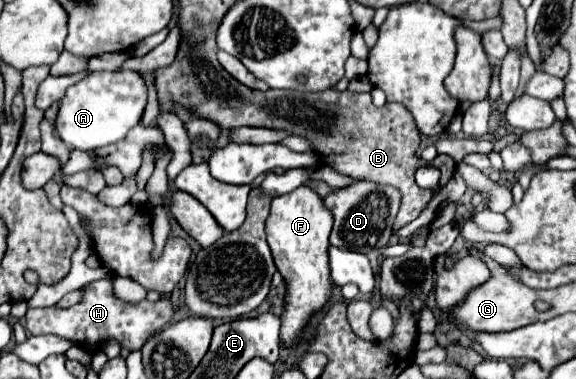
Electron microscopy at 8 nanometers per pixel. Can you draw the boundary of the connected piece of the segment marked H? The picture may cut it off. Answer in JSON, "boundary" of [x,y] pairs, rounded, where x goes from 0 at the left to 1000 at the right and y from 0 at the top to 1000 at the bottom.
{"boundary":[[[193,734],[161,741],[148,757],[144,789],[120,810],[120,815],[102,815],[102,810],[82,810],[82,815],[47,815],[43,831],[43,868],[54,884],[78,884],[92,879],[113,894],[123,894],[137,910],[148,910],[158,926],[172,921],[172,905],[186,894],[203,894],[214,916],[234,926],[245,921],[266,879],[273,879],[283,858],[290,858],[300,836],[300,810],[290,789],[276,789],[273,799],[259,799],[248,789],[238,805],[217,799],[196,778],[196,739]]]}

